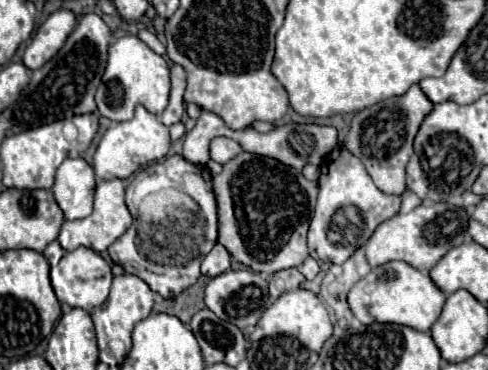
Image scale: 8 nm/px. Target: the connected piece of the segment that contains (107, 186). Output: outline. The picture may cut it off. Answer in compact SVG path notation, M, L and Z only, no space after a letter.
M109 179L99 181L95 189L95 209L89 217L77 219L77 221L65 221L59 233L59 243L65 251L75 251L77 247L89 247L97 253L107 251L107 247L127 231L131 225L131 215L125 205L125 183L121 179Z

